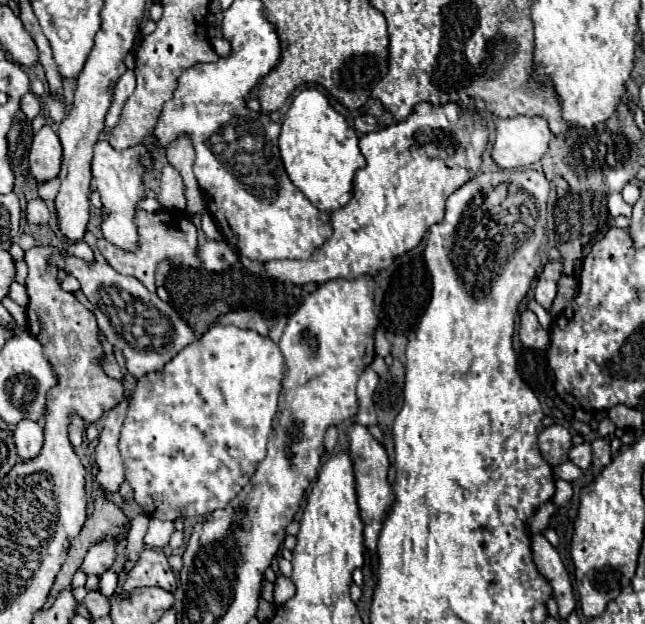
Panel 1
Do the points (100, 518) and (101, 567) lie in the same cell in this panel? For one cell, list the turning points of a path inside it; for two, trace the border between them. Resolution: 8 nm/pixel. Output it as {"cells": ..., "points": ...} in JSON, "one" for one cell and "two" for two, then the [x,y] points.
{"cells":"two","points":[[81,569],[82,562],[84,561],[84,558],[86,557],[88,550],[94,544],[99,543],[99,541],[103,538],[113,538],[118,541]]}

